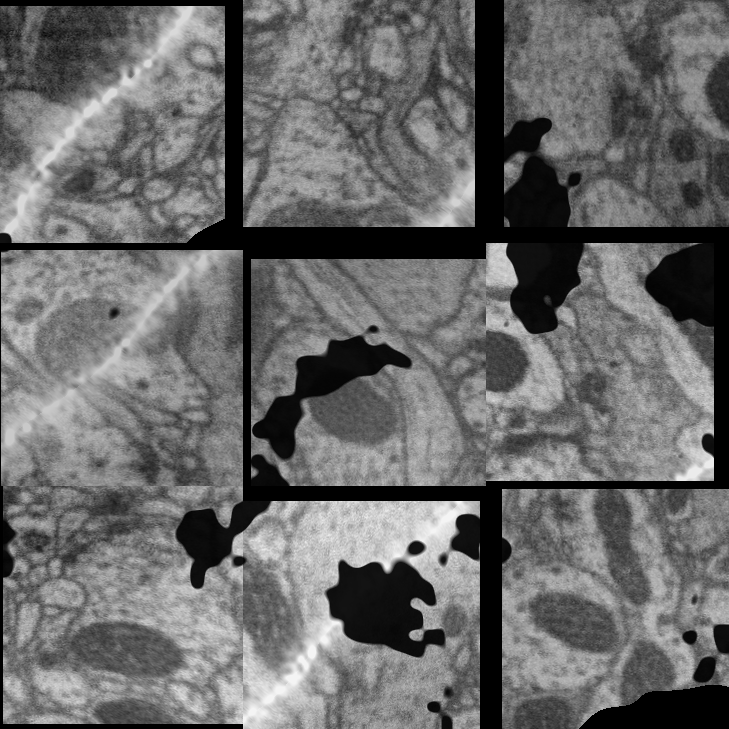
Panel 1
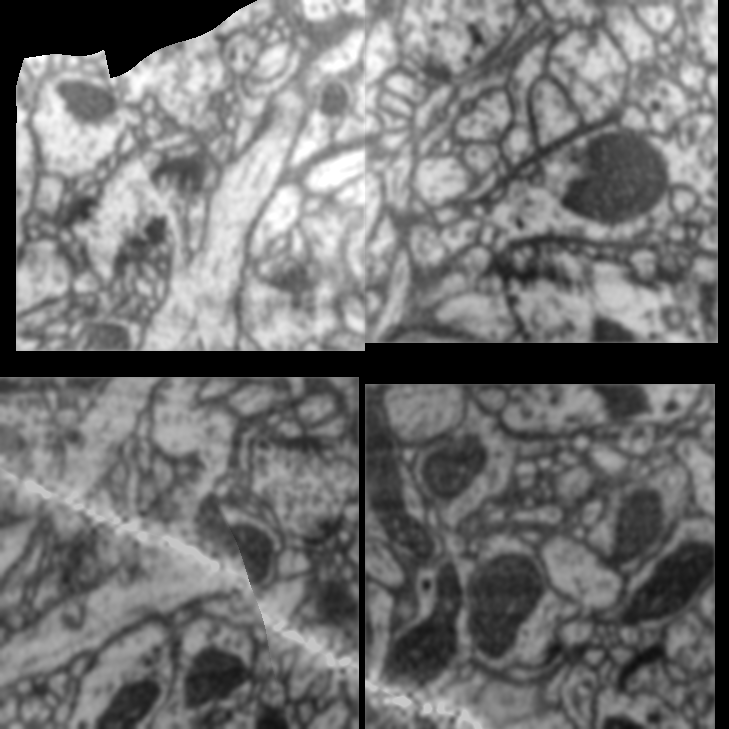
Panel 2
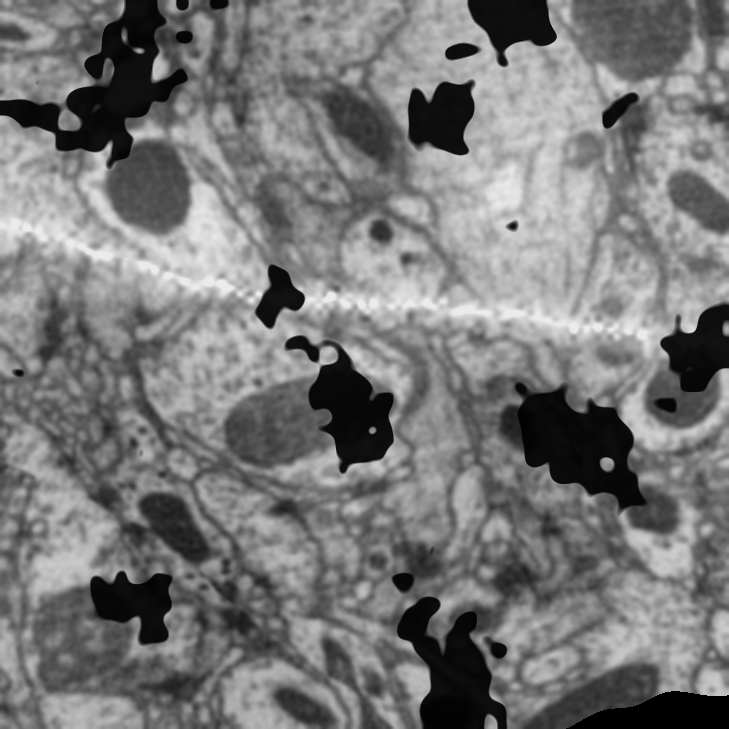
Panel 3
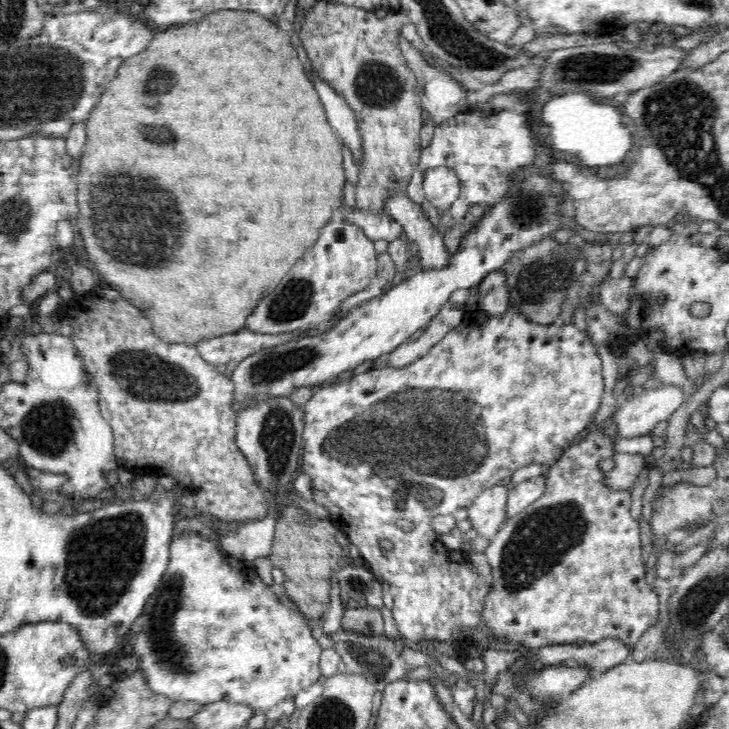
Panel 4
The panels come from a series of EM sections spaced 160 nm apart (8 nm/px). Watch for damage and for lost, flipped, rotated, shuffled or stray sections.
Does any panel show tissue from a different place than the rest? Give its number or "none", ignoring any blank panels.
2

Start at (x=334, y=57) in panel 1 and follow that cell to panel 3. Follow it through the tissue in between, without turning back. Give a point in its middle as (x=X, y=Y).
(x=23, y=316)

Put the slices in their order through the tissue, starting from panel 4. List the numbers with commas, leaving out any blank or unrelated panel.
4, 3, 1

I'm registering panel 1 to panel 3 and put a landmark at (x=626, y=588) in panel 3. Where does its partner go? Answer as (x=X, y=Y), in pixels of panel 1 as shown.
(x=174, y=557)

